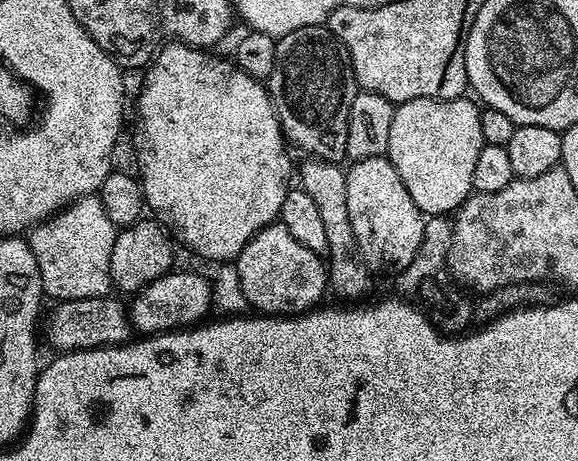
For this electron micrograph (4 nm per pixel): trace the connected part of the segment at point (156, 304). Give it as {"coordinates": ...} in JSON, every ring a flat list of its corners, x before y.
{"coordinates":[[167,272,162,278,150,282,131,297,127,305,128,318,132,327,140,334,174,332,181,328,195,326,205,319,213,307,212,286,209,277,199,276,196,272]]}

